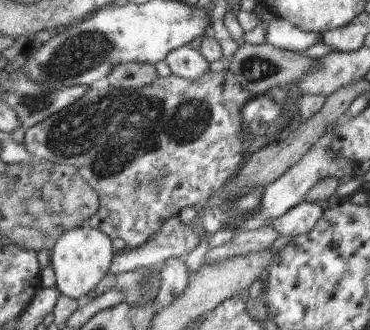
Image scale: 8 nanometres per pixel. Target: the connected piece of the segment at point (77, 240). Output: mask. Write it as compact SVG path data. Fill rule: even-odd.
M83 225L66 230L51 249L51 266L56 276L54 286L58 288L60 294L82 300L109 272L115 252L112 239L100 229L88 228Z

